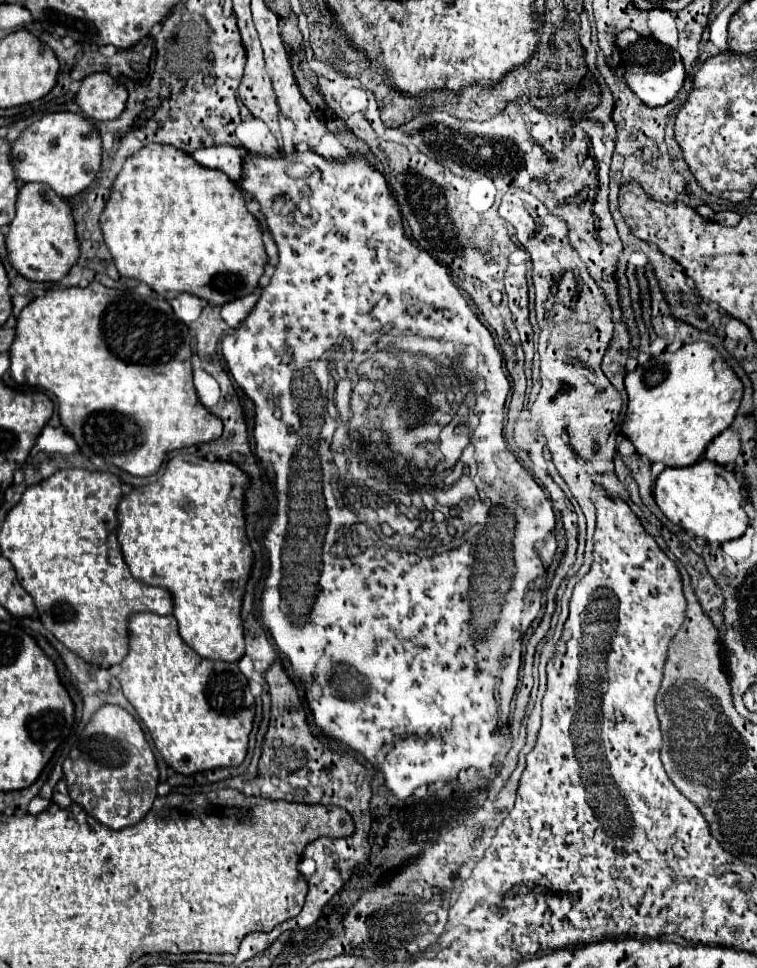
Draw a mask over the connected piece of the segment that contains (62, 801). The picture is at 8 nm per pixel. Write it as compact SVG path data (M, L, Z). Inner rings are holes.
M60 780L60 782L56 784L54 794L52 794L52 802L54 802L54 804L58 804L58 806L62 806L62 808L66 808L66 806L70 806L70 804L72 804L72 802L70 802L70 798L68 798L66 782L64 782L64 780Z

